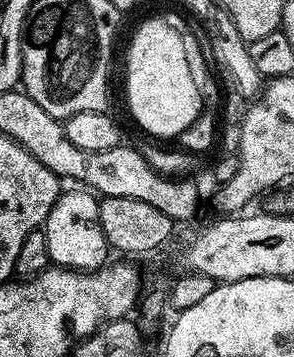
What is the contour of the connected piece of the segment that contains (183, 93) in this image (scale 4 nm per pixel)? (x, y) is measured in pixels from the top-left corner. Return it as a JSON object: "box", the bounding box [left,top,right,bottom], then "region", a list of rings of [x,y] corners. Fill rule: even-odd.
{"box":[126,19,204,140],"region":[[[146,19],[134,31],[134,36],[130,39],[130,52],[126,55],[126,99],[130,102],[130,115],[147,131],[150,135],[155,135],[158,139],[177,140],[180,133],[184,133],[184,129],[188,129],[188,125],[192,125],[192,121],[196,121],[198,114],[204,109],[204,104],[200,93],[196,89],[196,81],[192,81],[192,72],[188,70],[188,61],[184,57],[184,41],[182,40],[182,31],[174,28],[172,24],[165,23],[162,19]]]}

